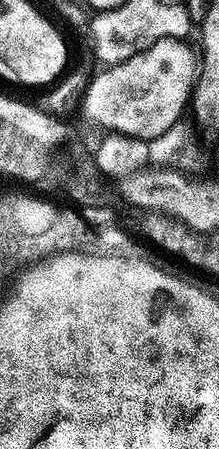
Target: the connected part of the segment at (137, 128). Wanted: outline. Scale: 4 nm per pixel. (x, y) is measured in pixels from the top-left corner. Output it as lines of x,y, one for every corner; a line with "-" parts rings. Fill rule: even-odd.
159,39
154,41
142,53
130,57
121,63
105,66
104,71
96,71
91,76
91,83
84,92
82,112
92,123
104,127
105,132
129,135
139,139
152,140
166,133
176,123
181,122
182,114
190,103
193,87
198,74
198,55
191,42
182,39

